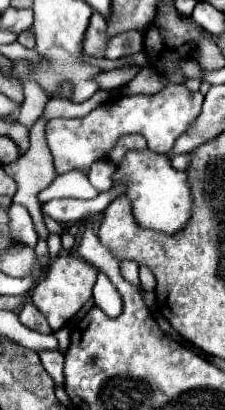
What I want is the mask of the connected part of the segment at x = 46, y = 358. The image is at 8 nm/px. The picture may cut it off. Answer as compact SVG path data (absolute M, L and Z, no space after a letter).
M41 350L39 358L47 370L47 374L53 378L57 386L65 384L65 374L63 374L63 354L59 350Z

